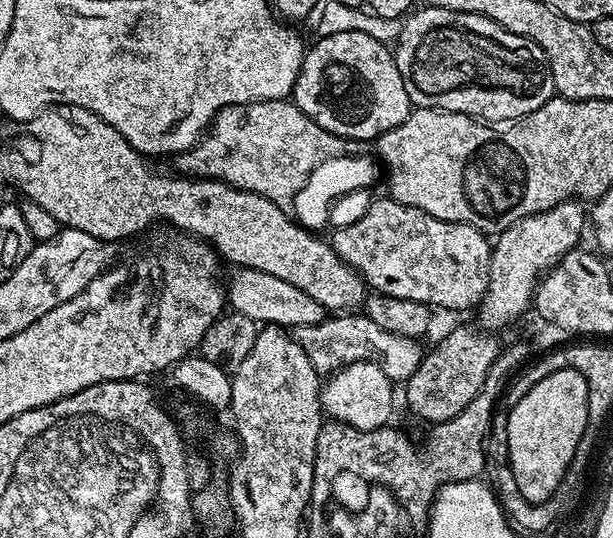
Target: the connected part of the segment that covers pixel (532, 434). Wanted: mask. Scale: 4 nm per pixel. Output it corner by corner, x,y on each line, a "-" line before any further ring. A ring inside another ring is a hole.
576,369
553,371
532,387
521,403
507,409
507,458
517,479
517,491
529,503
548,501
565,477
589,415
589,383

